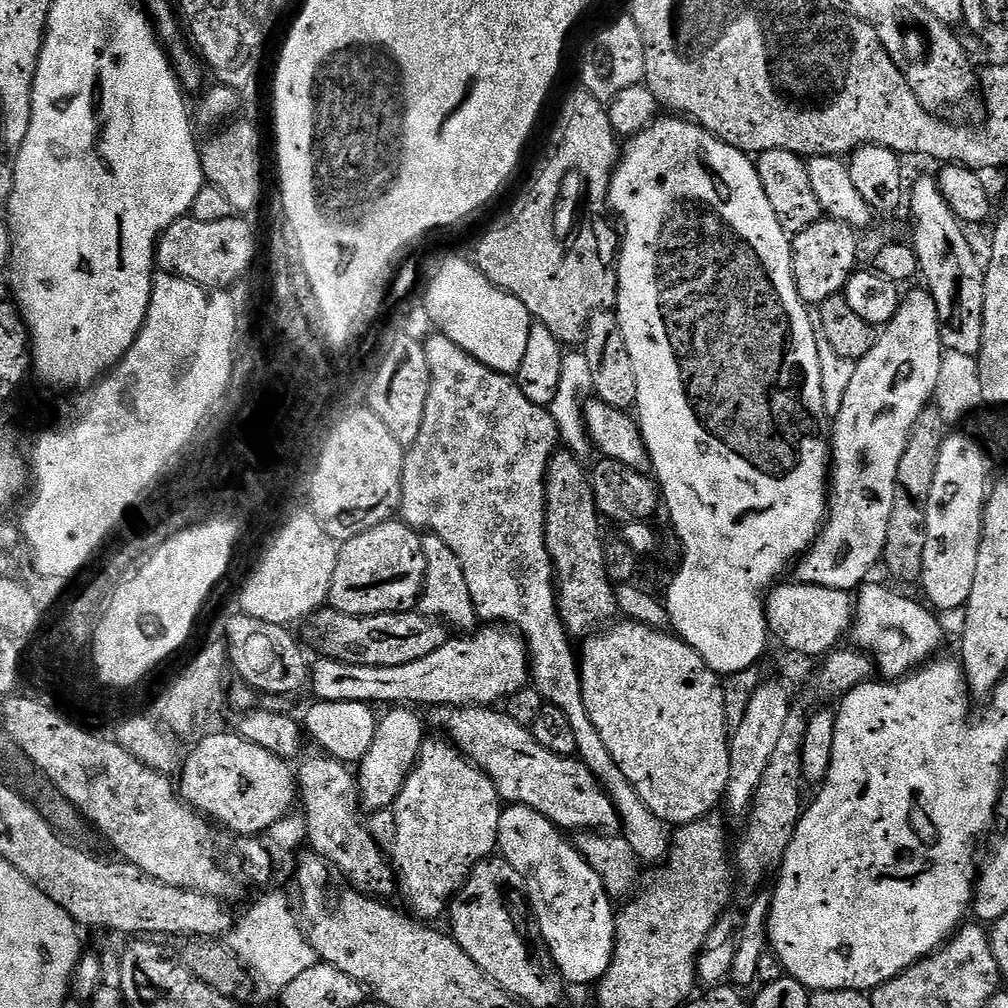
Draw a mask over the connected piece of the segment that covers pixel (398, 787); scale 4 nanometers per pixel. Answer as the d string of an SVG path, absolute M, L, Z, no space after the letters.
M396 706L385 712L388 713L381 715L376 721L374 742L370 742L370 750L366 750L366 758L360 760L355 773L359 803L372 812L380 812L383 808L384 811L391 809L396 803L426 739L424 724L412 713L415 711L411 707Z

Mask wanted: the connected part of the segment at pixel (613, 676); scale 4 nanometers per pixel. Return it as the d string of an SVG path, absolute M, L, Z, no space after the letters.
M627 618L597 631L587 637L583 644L584 653L582 651L579 653L578 663L586 710L590 710L590 722L594 722L594 726L602 738L602 743L606 745L606 750L610 750L610 758L614 758L614 762L618 762L618 770L622 770L622 774L626 774L626 782L630 782L630 786L634 786L634 790L638 790L638 798L642 798L642 802L646 802L646 806L650 806L652 813L669 826L679 826L705 819L711 813L708 811L716 803L719 805L723 801L724 792L730 782L730 750L728 749L730 725L724 713L724 703L722 702L724 685L721 677L709 670L703 658L679 636L668 630L642 626Z

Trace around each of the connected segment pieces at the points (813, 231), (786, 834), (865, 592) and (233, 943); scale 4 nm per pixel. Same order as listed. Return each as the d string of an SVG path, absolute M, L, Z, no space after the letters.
M821 218L806 230L795 233L792 242L792 273L801 300L809 306L818 306L826 298L843 293L848 279L857 271L856 255L860 244L856 241L857 229L841 220Z
M796 706L789 707L786 726L782 726L782 734L778 737L778 746L774 746L774 754L766 766L766 774L762 774L762 782L758 786L755 798L752 799L750 819L747 821L748 829L736 848L736 864L748 880L760 880L764 872L770 871L772 867L773 871L783 864L786 850L794 838L794 830L798 826L802 811L802 742L807 725L806 712Z
M868 582L855 593L854 615L852 627L850 629L850 640L859 651L867 654L874 661L874 668L880 672L885 681L895 682L902 676L915 672L917 668L928 663L937 655L940 643L946 640L946 633L939 624L938 615L929 607L926 607L919 599L911 600L908 596L903 596L900 592L895 592L892 588L887 588L884 584L872 584Z
M276 888L260 897L227 933L226 943L252 973L254 994L262 1000L275 1001L286 986L305 970L319 963L319 956L303 931L299 917L285 892Z

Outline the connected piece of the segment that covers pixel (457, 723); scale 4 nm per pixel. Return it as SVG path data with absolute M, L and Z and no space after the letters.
M436 706L431 709L432 712L432 724L436 728L441 728L443 735L462 753L465 758L471 760L476 767L490 777L494 782L494 786L498 790L501 801L508 804L521 804L522 806L530 806L530 810L538 810L538 814L542 814L548 819L549 822L556 825L561 830L612 830L620 823L620 816L616 813L616 807L612 799L608 797L608 791L600 784L600 779L595 776L590 769L585 766L582 761L576 756L559 756L554 754L550 750L546 750L546 746L542 746L542 742L538 742L533 738L531 731L522 726L518 726L518 722L514 722L514 718L510 718L507 711L501 710L496 706L473 706L471 708L453 708L451 706Z

